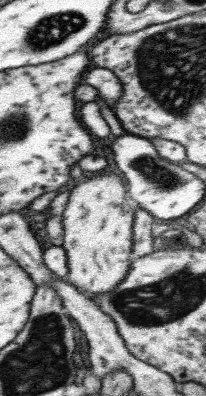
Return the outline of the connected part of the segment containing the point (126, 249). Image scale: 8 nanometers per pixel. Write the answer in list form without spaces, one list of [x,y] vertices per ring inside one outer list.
[[[112,172],[84,177],[75,187],[68,187],[65,211],[62,213],[61,247],[66,253],[69,284],[73,284],[87,297],[105,294],[124,279],[129,269],[132,246],[134,213],[125,202],[125,189],[121,178]]]

